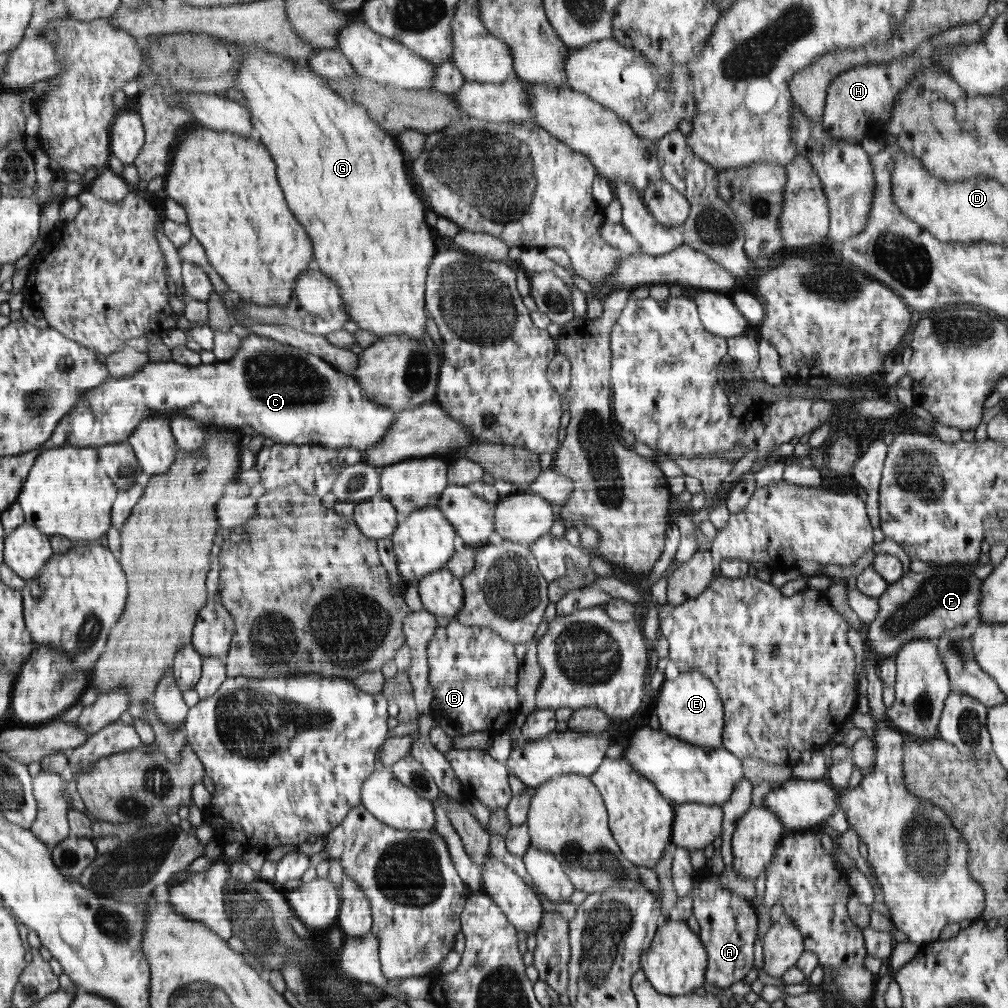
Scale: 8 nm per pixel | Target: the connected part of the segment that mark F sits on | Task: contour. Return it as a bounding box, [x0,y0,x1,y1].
[865,564,984,657]

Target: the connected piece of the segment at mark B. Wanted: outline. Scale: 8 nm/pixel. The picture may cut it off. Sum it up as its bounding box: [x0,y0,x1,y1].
[427,616,522,736]

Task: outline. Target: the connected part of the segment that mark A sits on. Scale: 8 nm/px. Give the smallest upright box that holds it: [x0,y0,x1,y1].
[690,866,758,989]

